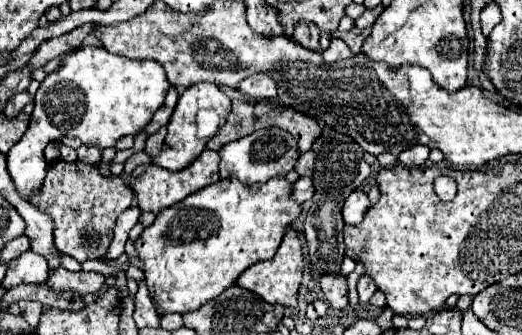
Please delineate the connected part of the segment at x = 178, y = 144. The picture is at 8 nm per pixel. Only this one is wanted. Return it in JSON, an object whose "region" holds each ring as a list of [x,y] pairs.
{"region":[[[200,82],[198,86],[190,86],[190,90],[184,90],[180,94],[178,106],[168,124],[164,146],[152,162],[156,166],[162,166],[174,172],[190,166],[202,154],[210,138],[214,137],[225,124],[228,114],[230,114],[230,98],[216,84]]]}

